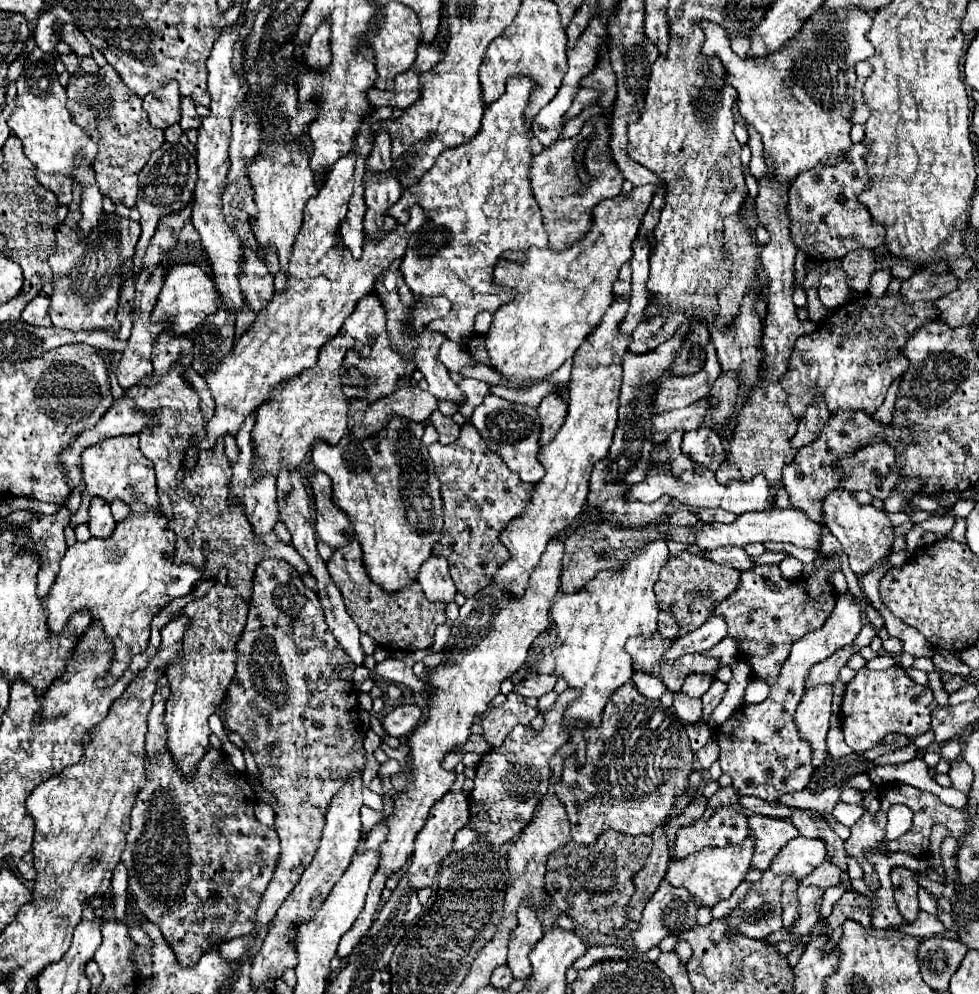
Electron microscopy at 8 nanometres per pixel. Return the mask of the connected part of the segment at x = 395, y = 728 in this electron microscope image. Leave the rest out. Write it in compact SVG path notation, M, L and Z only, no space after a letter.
M411 704L411 706L397 706L383 718L383 728L389 736L395 738L405 738L409 736L419 724L423 722L421 708Z

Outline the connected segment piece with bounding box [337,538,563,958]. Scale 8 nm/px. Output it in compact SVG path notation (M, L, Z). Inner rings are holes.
M553 538L547 544L545 554L541 556L539 566L533 570L529 578L529 586L525 590L525 596L517 598L511 596L503 588L503 584L497 584L491 580L491 584L483 590L479 590L471 600L467 600L461 610L459 618L451 626L451 636L447 640L449 650L445 652L447 660L445 664L437 666L429 674L429 684L433 684L437 690L431 696L429 702L429 714L425 724L421 724L411 736L409 736L409 746L413 754L413 776L415 776L415 786L413 790L407 792L395 792L395 808L391 818L387 818L389 826L389 838L381 846L381 862L379 870L371 880L369 892L365 899L365 908L355 920L353 928L347 930L341 936L337 954L345 958L351 954L351 950L357 946L361 936L371 928L373 916L379 908L381 900L381 890L385 888L385 880L389 872L399 870L407 858L413 852L415 836L423 828L431 806L443 798L443 794L451 788L455 780L455 772L447 772L441 766L443 756L453 750L459 744L465 744L469 738L469 728L475 720L477 714L483 714L491 700L499 694L499 684L515 674L527 658L527 650L531 642L551 626L549 620L549 610L553 604L553 598L559 592L559 576L561 576L561 558L563 558L563 542L559 538Z

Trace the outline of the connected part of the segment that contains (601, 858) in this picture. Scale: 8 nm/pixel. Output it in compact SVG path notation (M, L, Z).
M603 832L595 844L565 844L547 860L545 890L555 906L573 922L597 934L621 930L627 920L627 906L635 892L633 878L645 866L651 852L651 836L629 836L621 832Z

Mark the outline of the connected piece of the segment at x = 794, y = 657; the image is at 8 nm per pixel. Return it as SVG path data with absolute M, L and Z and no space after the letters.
M841 594L823 628L809 632L791 646L791 654L781 668L779 680L771 686L769 698L759 704L745 704L729 720L717 726L713 736L719 746L719 764L723 774L731 776L733 788L739 796L757 796L765 802L773 802L781 794L807 788L815 772L811 768L811 744L799 740L799 730L795 730L795 708L805 692L807 672L837 648L851 644L861 626L861 608L851 596Z

